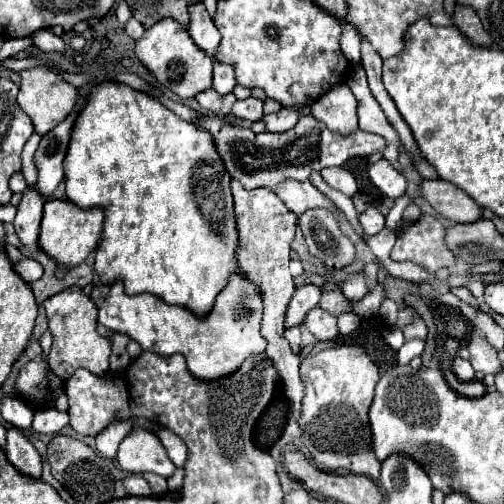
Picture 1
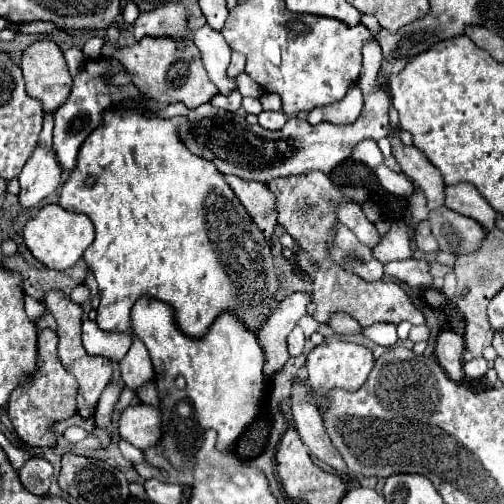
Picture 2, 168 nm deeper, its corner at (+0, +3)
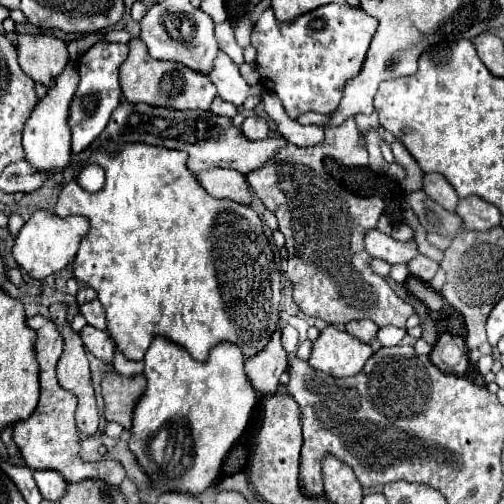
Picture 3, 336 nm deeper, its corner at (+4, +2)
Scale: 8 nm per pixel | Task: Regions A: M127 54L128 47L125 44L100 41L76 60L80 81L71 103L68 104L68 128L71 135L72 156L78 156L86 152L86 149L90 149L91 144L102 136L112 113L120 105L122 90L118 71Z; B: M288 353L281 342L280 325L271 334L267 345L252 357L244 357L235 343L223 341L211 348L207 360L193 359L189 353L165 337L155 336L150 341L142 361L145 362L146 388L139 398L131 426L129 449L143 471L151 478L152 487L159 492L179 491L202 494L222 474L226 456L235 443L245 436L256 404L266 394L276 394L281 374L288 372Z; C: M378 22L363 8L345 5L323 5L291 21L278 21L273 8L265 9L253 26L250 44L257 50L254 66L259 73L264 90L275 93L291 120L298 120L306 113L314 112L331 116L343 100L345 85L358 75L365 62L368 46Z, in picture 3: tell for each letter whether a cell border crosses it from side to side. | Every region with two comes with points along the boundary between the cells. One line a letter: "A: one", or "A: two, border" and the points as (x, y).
A: one
B: two, border (246, 358), (243, 362), (246, 377), (261, 397)
C: one

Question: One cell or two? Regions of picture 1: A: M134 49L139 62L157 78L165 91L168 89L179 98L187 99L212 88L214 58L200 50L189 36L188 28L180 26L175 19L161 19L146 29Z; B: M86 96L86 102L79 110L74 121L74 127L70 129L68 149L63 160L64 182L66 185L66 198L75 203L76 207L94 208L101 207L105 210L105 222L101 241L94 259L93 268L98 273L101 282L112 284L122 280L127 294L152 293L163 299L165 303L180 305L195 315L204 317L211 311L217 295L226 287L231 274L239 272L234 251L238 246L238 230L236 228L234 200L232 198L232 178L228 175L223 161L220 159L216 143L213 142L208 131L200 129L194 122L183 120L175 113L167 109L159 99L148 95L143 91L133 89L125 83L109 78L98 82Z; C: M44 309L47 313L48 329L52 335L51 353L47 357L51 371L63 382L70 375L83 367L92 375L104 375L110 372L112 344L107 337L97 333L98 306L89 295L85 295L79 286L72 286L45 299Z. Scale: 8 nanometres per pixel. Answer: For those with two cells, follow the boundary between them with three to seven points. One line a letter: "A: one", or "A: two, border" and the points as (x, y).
A: one
B: one
C: one

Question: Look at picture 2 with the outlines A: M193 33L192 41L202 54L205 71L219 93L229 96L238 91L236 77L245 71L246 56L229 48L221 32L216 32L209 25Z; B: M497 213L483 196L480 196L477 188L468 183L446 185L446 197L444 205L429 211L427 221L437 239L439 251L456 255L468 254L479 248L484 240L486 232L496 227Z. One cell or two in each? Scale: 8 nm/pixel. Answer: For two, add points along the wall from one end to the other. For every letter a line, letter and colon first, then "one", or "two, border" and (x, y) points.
A: two, border (232, 50), (226, 72), (229, 76), (235, 77)
B: two, border (444, 205), (463, 215), (472, 217), (486, 231)

